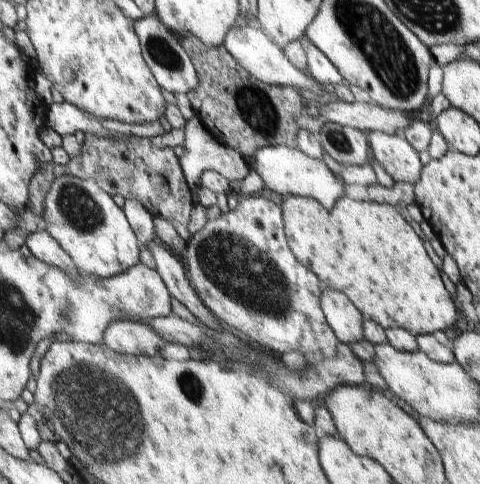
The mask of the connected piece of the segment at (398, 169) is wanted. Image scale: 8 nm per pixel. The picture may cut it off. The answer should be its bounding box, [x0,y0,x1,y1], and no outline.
[368,130,421,184]

